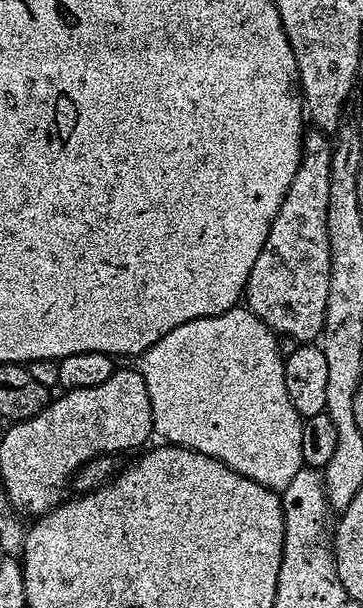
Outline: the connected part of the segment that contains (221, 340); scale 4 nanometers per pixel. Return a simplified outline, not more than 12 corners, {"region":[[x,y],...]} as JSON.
{"region":[[242,304],[140,355],[163,443],[281,492],[304,420]]}

